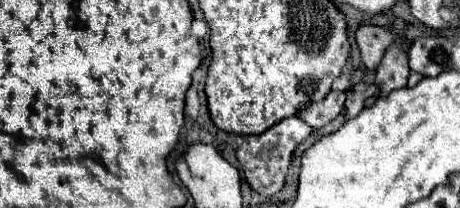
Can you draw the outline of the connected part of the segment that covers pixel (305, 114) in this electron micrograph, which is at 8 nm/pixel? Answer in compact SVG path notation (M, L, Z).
M330 91L326 95L326 99L318 101L318 103L308 103L304 105L300 111L298 111L298 117L308 123L310 127L314 129L320 129L324 125L328 125L330 121L334 121L340 113L342 113L342 107L344 107L344 99L346 95L342 91Z

